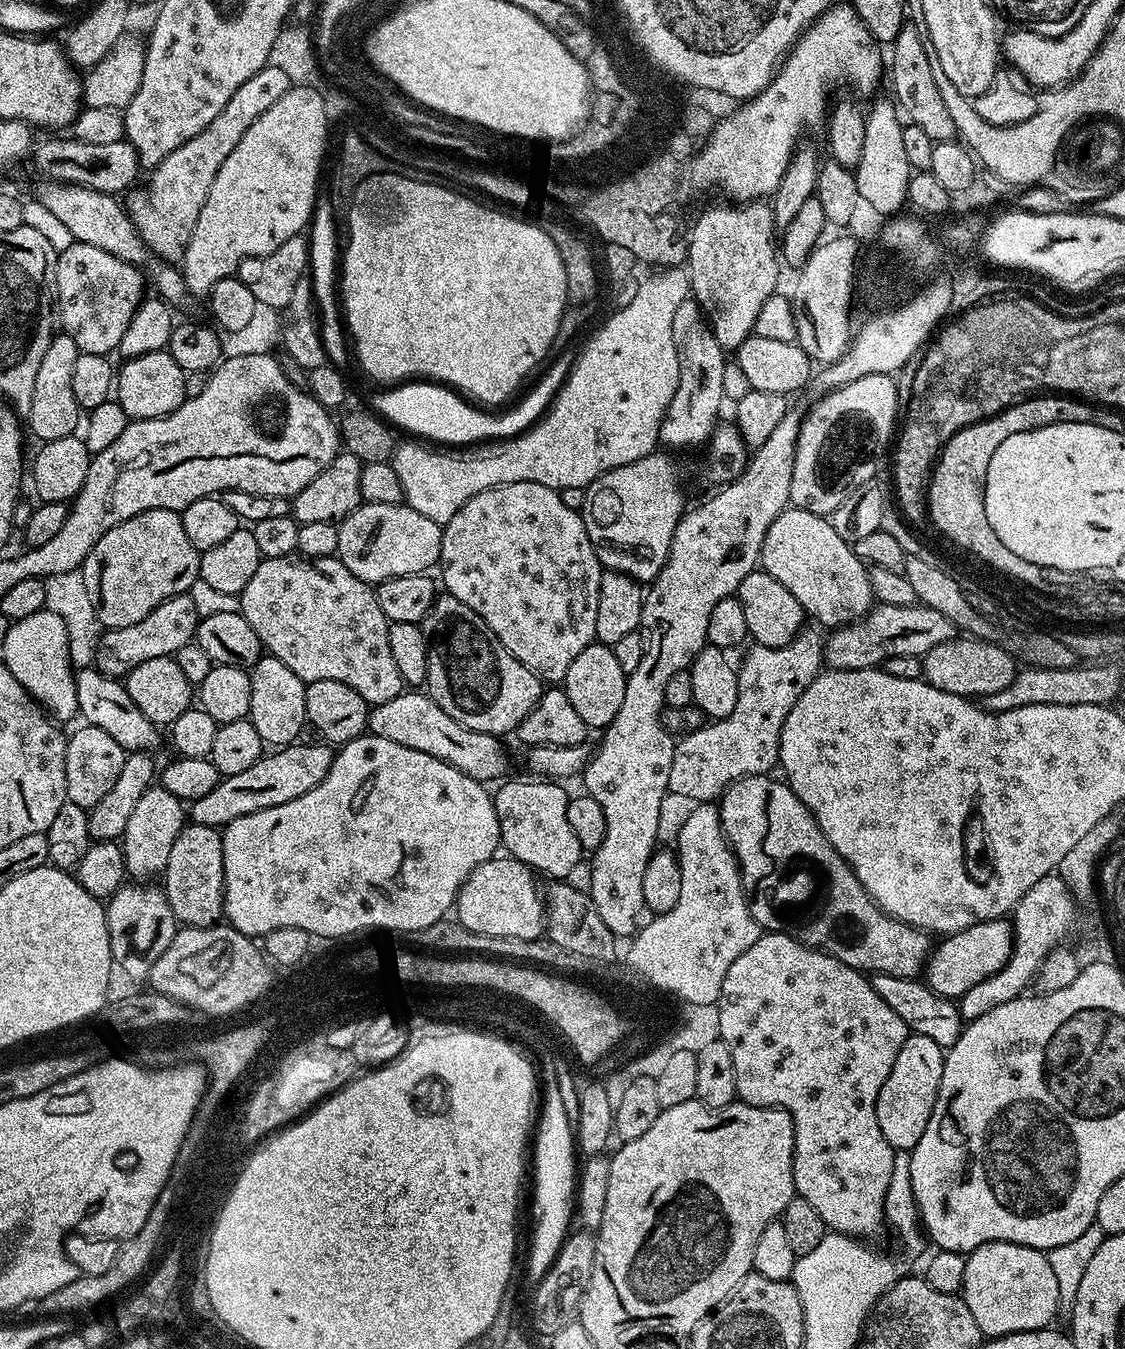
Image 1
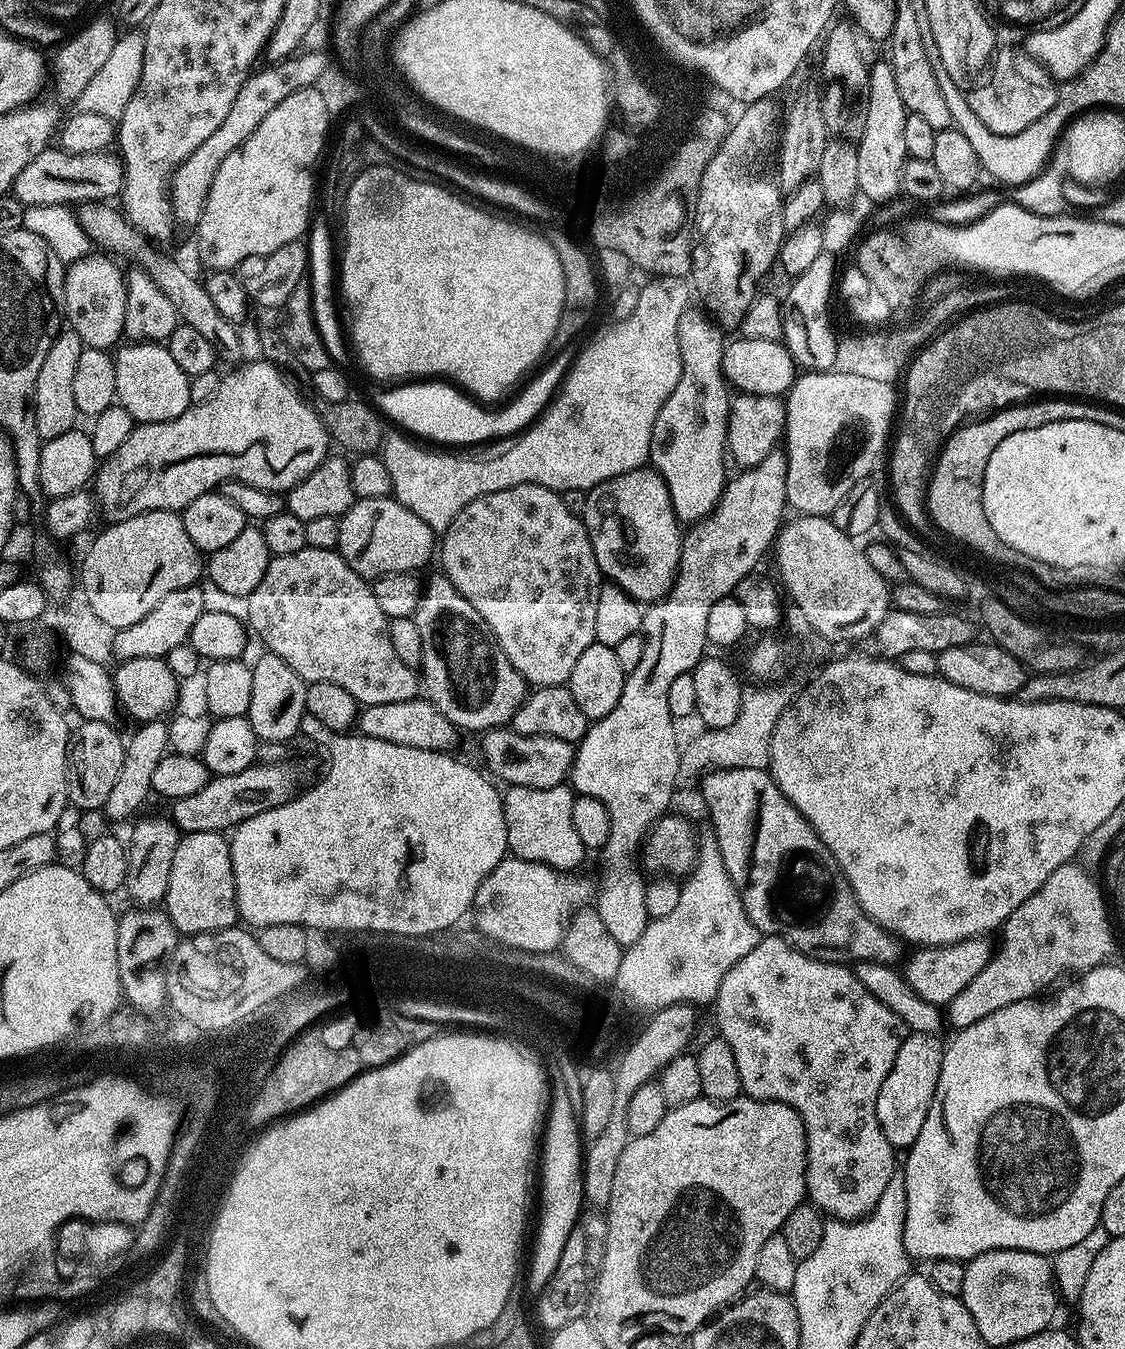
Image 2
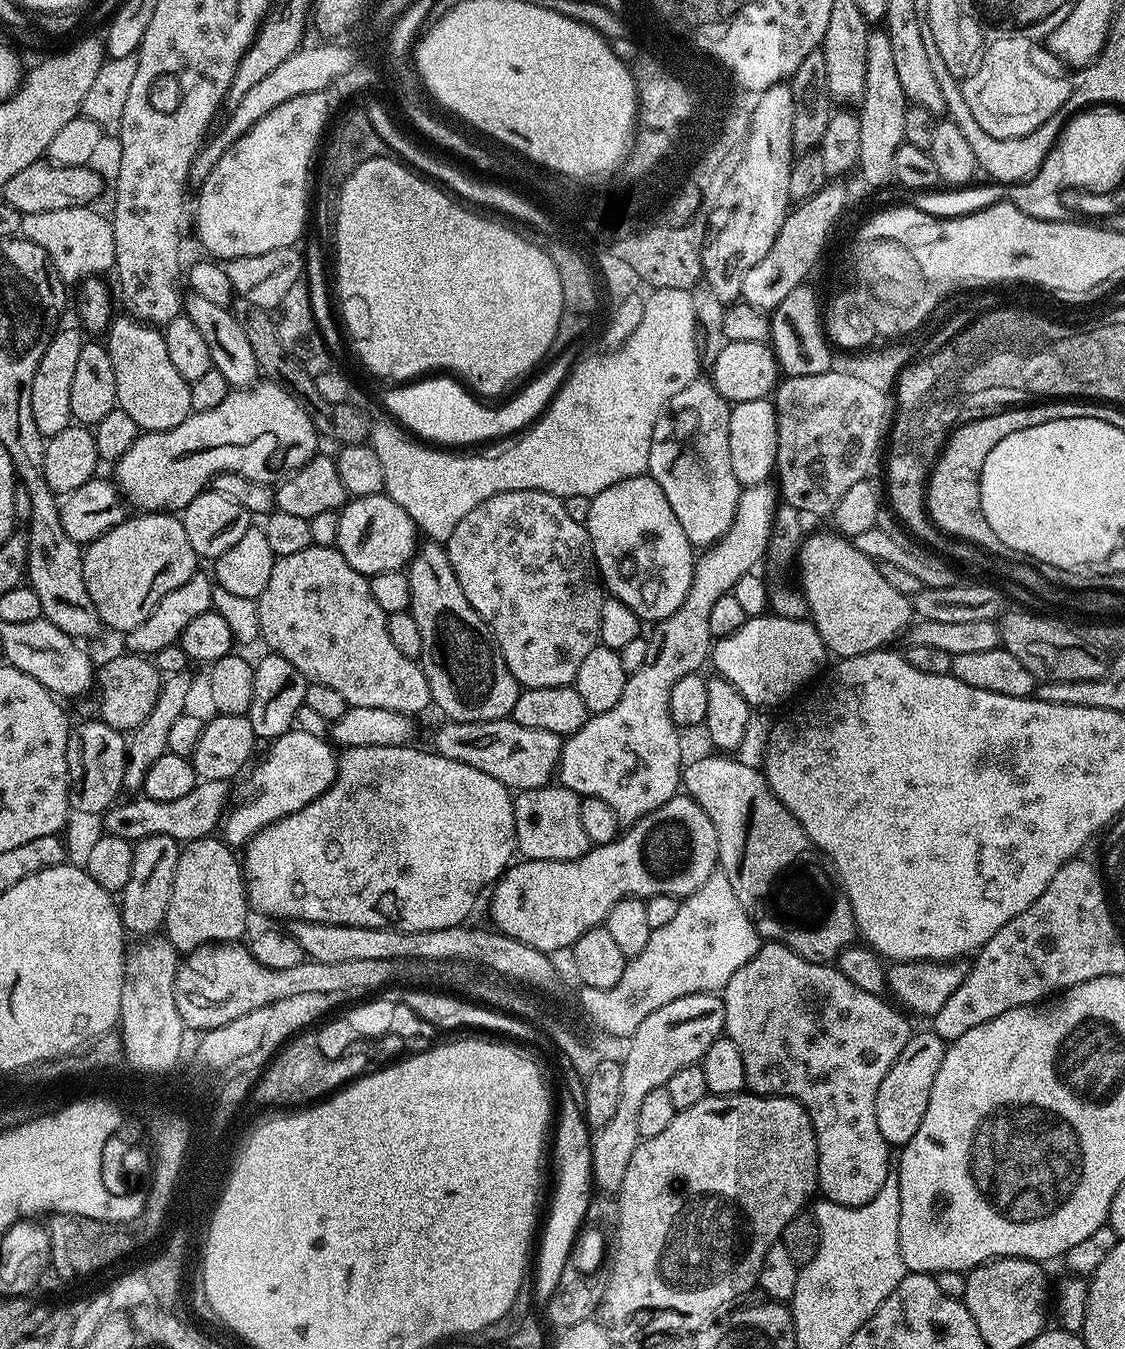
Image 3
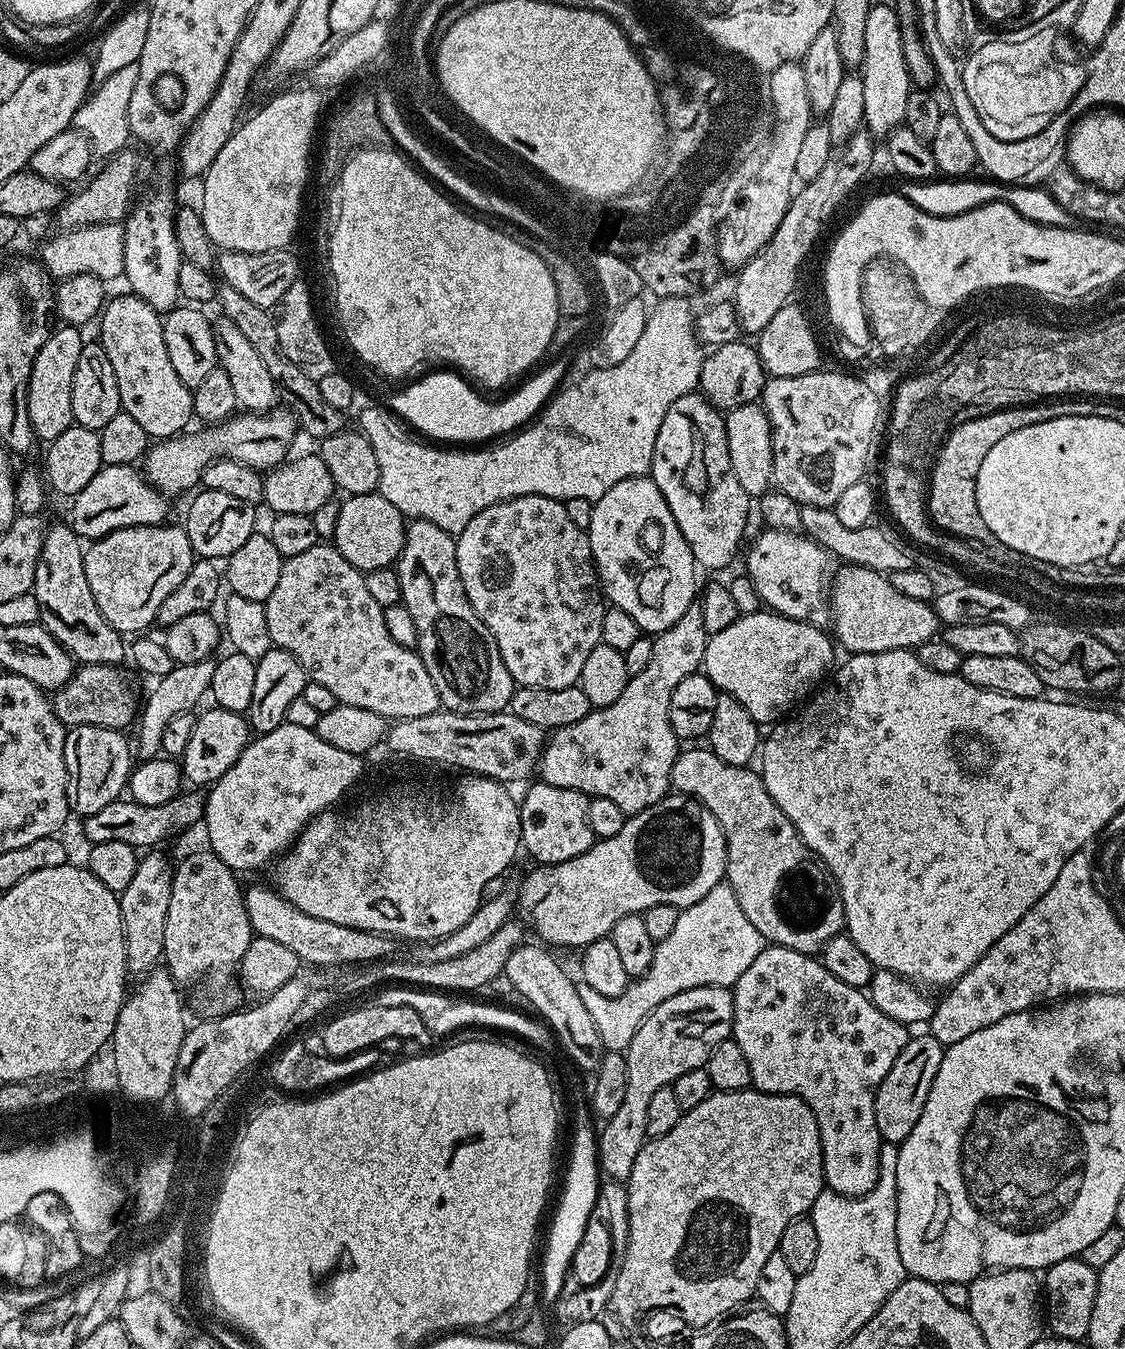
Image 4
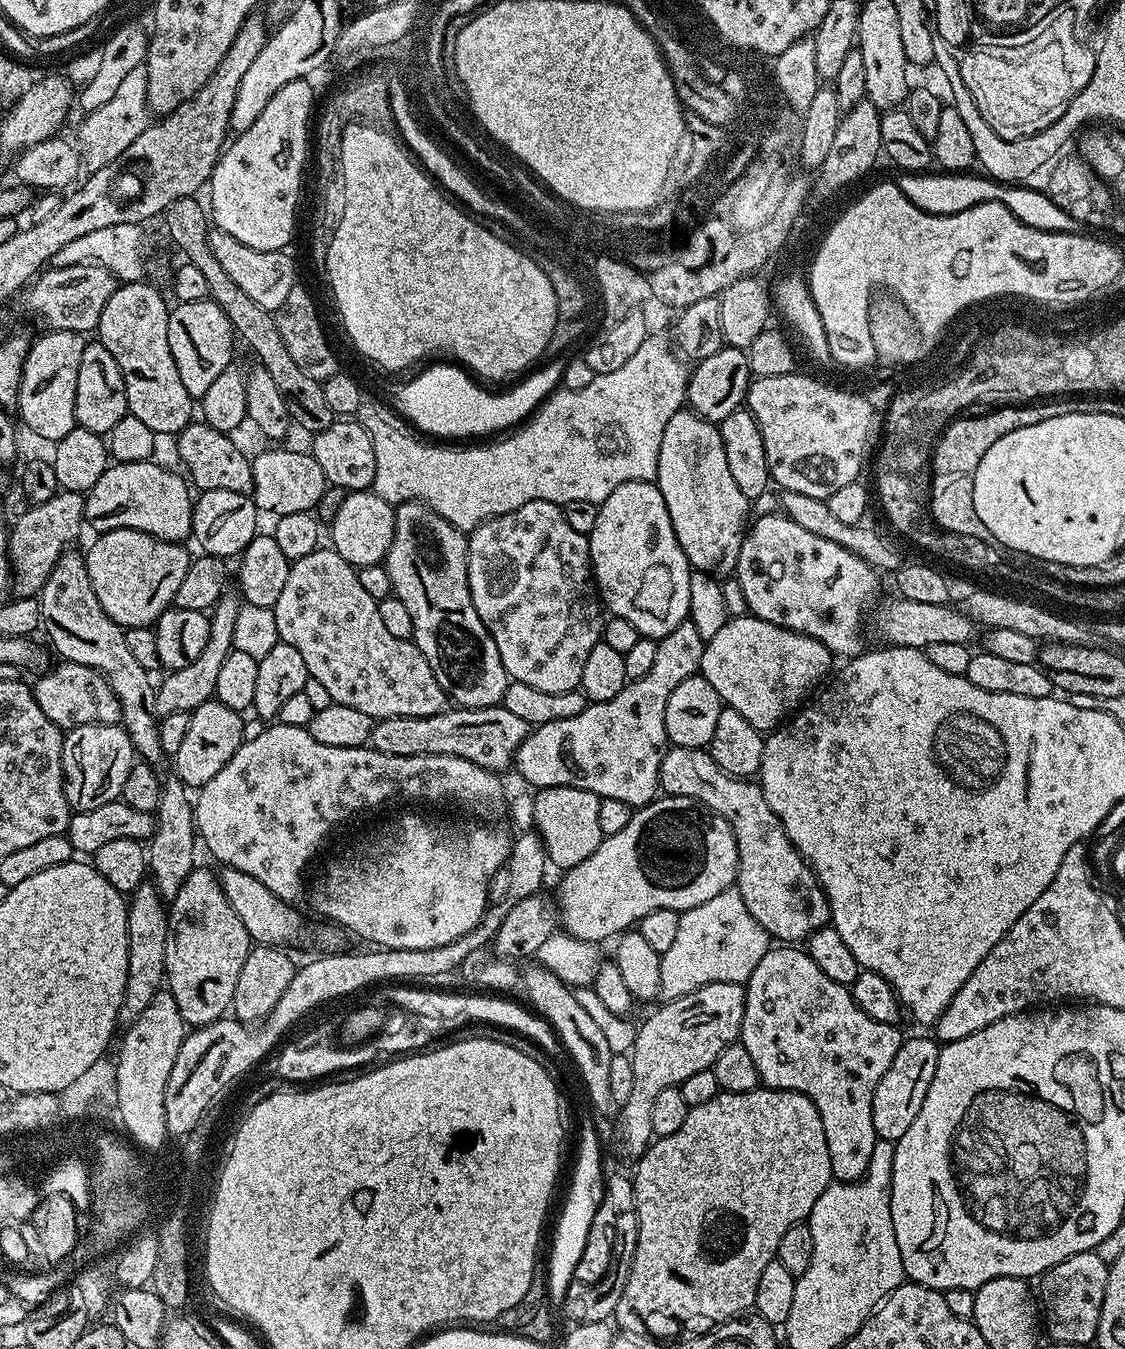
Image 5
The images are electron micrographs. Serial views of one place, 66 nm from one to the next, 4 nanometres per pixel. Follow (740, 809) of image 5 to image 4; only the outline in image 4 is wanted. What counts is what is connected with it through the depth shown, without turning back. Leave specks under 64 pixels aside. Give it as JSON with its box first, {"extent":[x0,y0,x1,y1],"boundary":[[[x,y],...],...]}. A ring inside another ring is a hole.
{"extent":[670,746,844,956],"boundary":[[[688,746],[679,753],[670,770],[672,788],[677,793],[691,796],[714,818],[718,818],[718,826],[722,826],[728,851],[728,871],[726,883],[734,890],[738,898],[738,906],[750,918],[754,930],[764,936],[769,945],[788,947],[802,954],[811,956],[819,953],[821,948],[830,942],[830,938],[841,935],[844,927],[844,907],[836,882],[828,875],[827,868],[820,862],[819,856],[811,852],[802,842],[798,830],[794,830],[794,822],[786,818],[782,810],[778,810],[778,802],[770,798],[759,771],[751,767],[730,766],[724,764],[718,754],[714,754],[707,746]]]}

